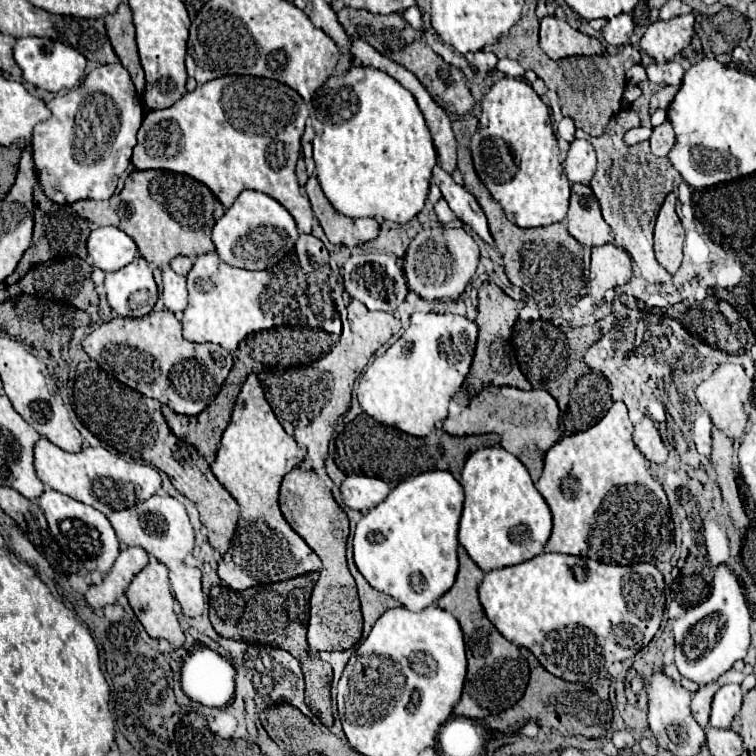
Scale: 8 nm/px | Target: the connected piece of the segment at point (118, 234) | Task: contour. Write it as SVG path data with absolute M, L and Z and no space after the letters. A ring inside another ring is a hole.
M98 227L88 237L92 265L102 271L118 271L138 257L136 243L118 227Z

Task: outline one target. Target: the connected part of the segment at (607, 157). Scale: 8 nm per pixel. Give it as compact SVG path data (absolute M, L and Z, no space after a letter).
M622 109L610 119L604 133L600 137L590 137L582 129L577 129L575 137L586 139L592 143L598 155L598 169L590 181L594 195L600 201L600 209L604 221L612 227L616 245L624 247L630 259L640 267L642 277L650 283L666 283L670 281L670 273L656 261L652 249L652 231L656 223L658 209L662 207L666 195L674 189L674 181L680 177L674 167L670 167L666 157L656 157L650 151L648 141L638 145L624 145L624 131L638 127L638 115L632 109Z

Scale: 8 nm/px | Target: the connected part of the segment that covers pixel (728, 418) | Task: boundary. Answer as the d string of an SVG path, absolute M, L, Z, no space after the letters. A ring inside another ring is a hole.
M724 363L720 365L706 381L702 381L696 389L696 397L700 401L700 405L710 413L710 419L712 423L726 431L726 435L730 435L732 439L740 439L744 429L746 429L746 423L748 423L748 415L744 413L744 403L750 403L752 399L752 379L746 375L744 367L742 365L730 365L730 363Z

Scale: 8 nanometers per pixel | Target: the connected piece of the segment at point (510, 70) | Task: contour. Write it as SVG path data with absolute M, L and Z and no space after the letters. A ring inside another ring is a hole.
M500 59L496 69L508 77L522 77L526 73L526 69L518 61L512 61L512 59Z

